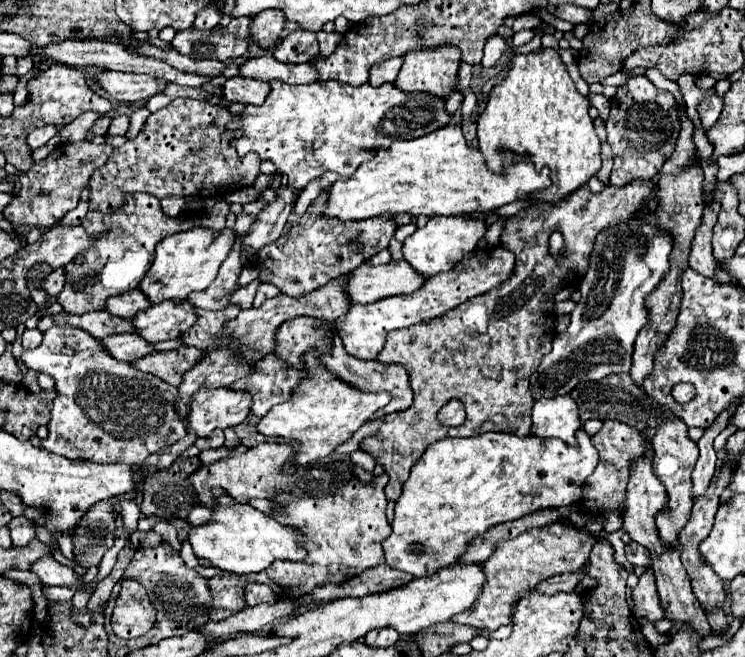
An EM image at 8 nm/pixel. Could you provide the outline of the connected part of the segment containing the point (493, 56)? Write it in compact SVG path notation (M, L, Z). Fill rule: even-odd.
M495 34L488 38L484 46L482 65L486 68L496 66L506 48L506 41L500 35Z

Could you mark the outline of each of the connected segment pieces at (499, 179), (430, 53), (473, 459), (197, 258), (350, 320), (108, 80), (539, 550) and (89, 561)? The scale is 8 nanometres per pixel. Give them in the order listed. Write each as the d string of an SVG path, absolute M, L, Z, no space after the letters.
M448 124L414 140L396 140L388 148L376 148L372 160L360 164L348 180L334 182L332 188L328 188L324 216L346 222L376 218L384 214L396 216L404 212L410 216L428 218L490 212L552 184L548 178L548 168L538 174L532 162L522 160L518 164L510 164L516 156L512 152L506 152L504 156L508 162L508 174L490 174L476 144L468 148L460 124Z
M456 46L408 52L394 86L402 92L428 92L446 100L458 88L460 56Z
M488 432L468 438L446 438L428 446L422 458L412 466L410 478L404 482L402 494L394 506L392 534L382 542L386 564L390 568L412 574L414 578L434 574L438 568L452 566L460 554L464 554L466 544L484 534L488 528L522 518L550 506L568 506L578 502L582 482L594 472L598 464L596 448L590 436L578 432L578 448L560 442L558 438L540 436L514 436L504 432Z
M226 228L216 234L212 230L186 230L158 242L154 252L154 262L148 268L146 276L140 280L138 290L152 302L160 304L164 300L182 302L190 292L206 290L218 274L220 264L226 260L234 244L234 232Z
M496 246L494 250L474 250L472 254L466 254L460 262L460 266L454 266L454 270L448 270L444 274L436 274L432 278L428 278L416 292L412 294L404 294L404 296L390 296L372 304L352 304L350 310L336 318L336 332L344 342L344 348L350 356L358 358L358 360L374 360L376 354L384 348L384 340L386 334L398 328L408 328L412 324L420 324L420 322L428 322L440 314L444 314L446 310L456 308L458 304L486 294L488 290L496 288L500 282L508 280L508 276L512 274L512 266L514 266L514 256L502 248Z
M112 70L96 72L92 78L118 102L146 102L156 92L162 92L166 86L164 80L146 74L128 74L128 72L112 72Z
M564 524L536 526L534 530L528 530L512 540L498 542L490 558L482 562L486 582L482 586L480 596L468 610L464 610L462 614L456 614L452 622L468 624L474 628L484 628L484 630L498 630L500 626L512 624L510 614L512 614L512 602L516 594L530 592L538 582L554 574L580 570L590 556L592 542L594 542L594 536L582 532L578 526L564 526Z
M110 500L96 502L86 510L86 514L74 528L74 562L86 570L92 566L100 566L104 552L114 546L114 532L116 524Z

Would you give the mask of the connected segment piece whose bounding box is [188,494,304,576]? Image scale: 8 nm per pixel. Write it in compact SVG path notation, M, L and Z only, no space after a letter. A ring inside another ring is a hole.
M220 494L216 498L216 506L210 522L202 526L194 526L188 532L188 542L196 558L210 560L210 566L236 576L262 572L274 560L294 560L294 562L302 560L304 548L298 544L298 540L300 534L296 534L296 530L288 526L280 526L276 520L254 510L248 504L236 504L226 494Z

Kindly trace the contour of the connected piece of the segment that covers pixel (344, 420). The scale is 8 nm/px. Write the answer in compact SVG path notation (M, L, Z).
M302 354L306 378L292 390L290 398L284 404L278 404L268 410L256 424L256 430L264 436L278 436L296 446L294 466L312 464L336 450L338 444L346 442L376 410L384 408L390 402L390 394L364 394L352 386L346 386L336 376L328 374L320 366L318 354Z

